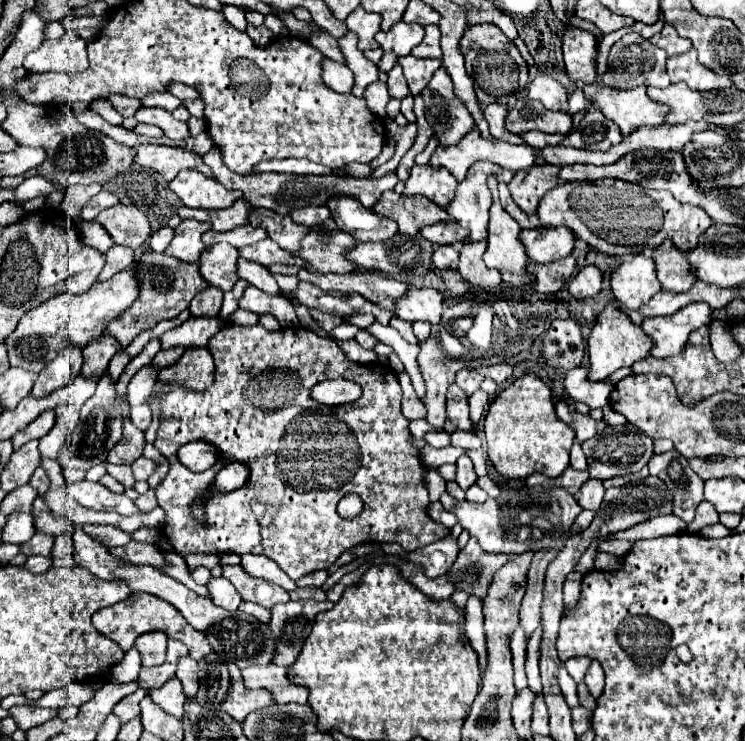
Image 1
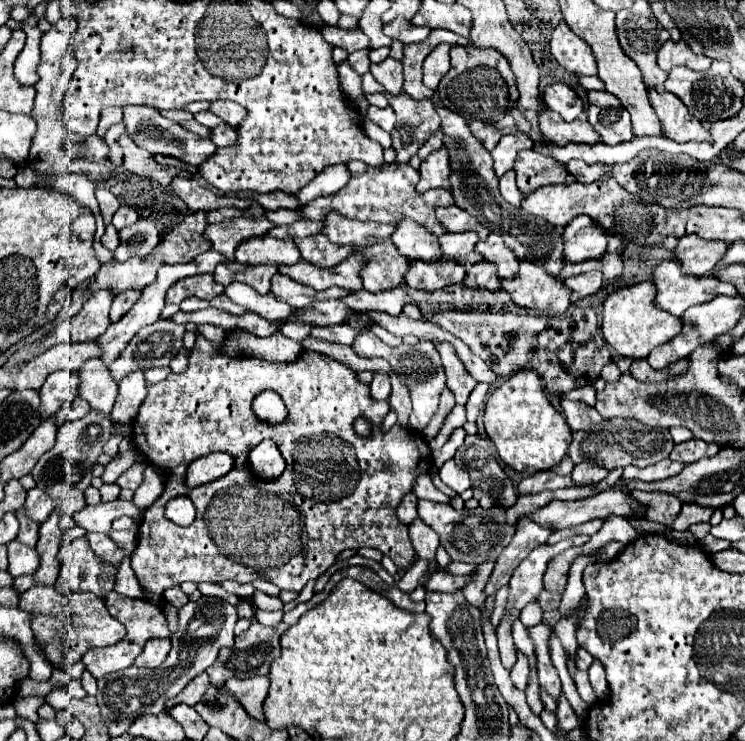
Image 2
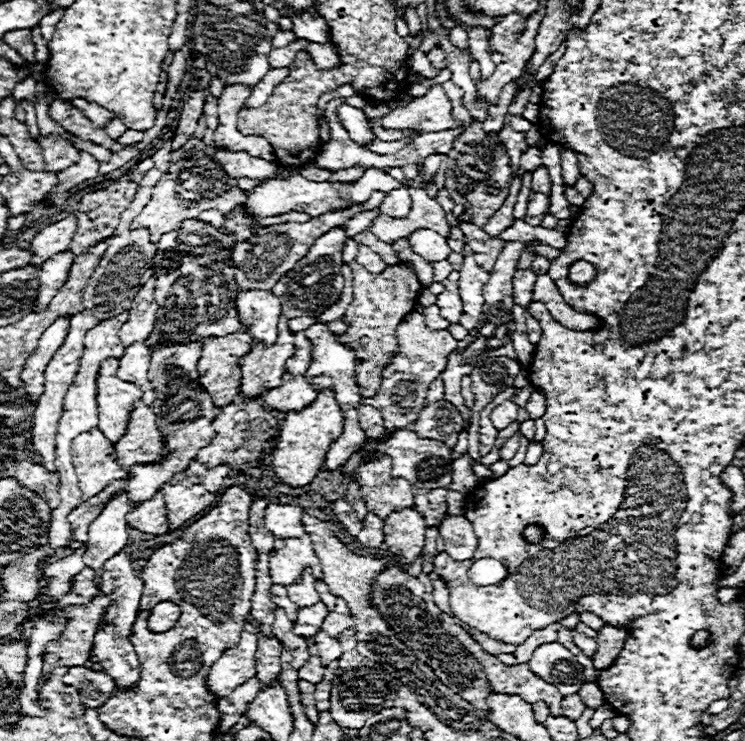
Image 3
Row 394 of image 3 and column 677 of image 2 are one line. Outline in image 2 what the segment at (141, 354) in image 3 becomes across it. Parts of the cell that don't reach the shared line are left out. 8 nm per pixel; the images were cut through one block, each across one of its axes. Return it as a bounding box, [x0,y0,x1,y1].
[540,136,678,164]

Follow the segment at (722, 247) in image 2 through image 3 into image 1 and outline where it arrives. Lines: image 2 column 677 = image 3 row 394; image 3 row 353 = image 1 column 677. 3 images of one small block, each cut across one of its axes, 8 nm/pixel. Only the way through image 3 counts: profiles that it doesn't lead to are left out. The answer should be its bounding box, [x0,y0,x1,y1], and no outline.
[652,240,696,292]

